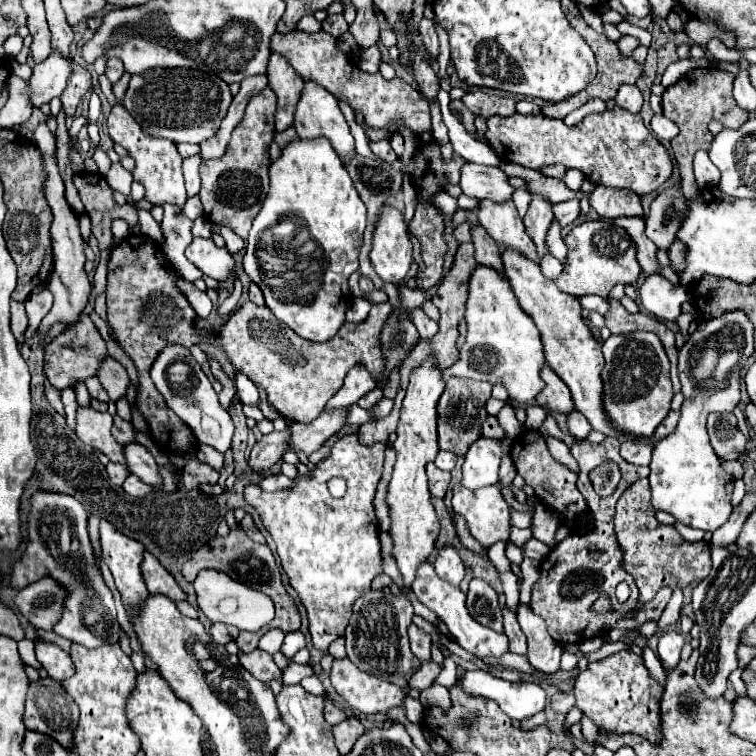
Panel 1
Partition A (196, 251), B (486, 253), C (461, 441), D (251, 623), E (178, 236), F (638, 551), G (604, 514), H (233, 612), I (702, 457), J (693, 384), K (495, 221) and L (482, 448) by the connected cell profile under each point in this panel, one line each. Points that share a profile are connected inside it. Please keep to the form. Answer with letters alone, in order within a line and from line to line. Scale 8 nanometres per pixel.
A
B
C
D H
E
F
G
I J
K
L

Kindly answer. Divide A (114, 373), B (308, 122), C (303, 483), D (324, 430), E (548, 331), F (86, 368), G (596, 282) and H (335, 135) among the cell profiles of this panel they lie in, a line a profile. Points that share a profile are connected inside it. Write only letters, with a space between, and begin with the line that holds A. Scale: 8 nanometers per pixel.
A
B H
C
D
E
F
G

